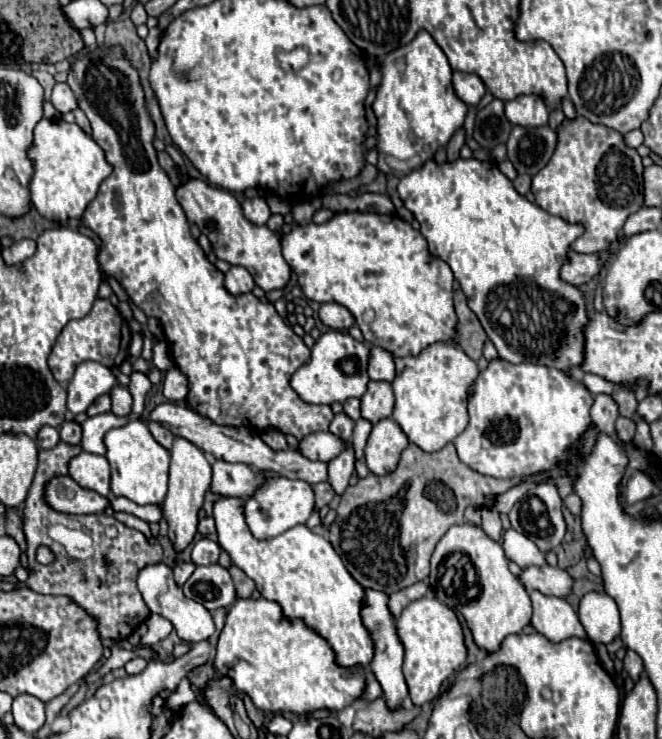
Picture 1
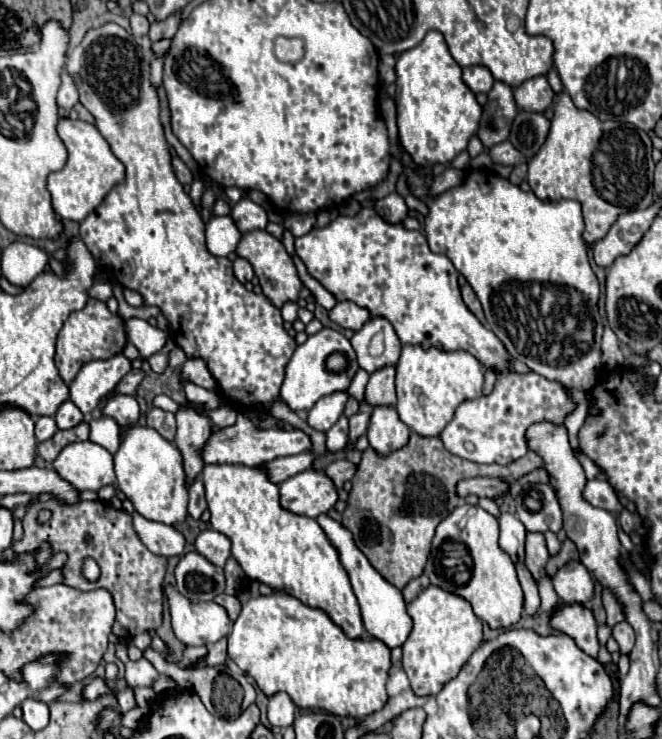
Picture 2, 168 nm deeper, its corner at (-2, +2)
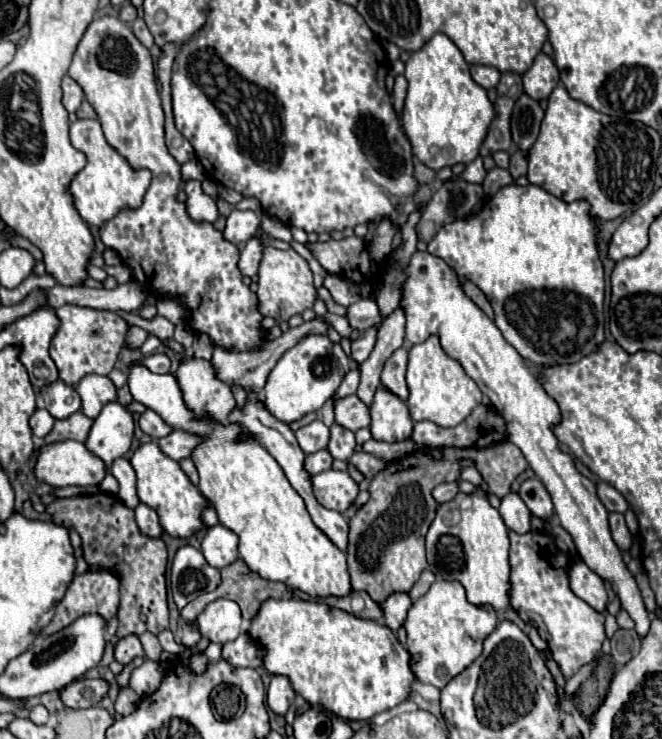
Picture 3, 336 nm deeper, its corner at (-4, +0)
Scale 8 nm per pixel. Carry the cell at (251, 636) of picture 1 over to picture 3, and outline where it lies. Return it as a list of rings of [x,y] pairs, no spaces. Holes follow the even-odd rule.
[[[297,598],[265,600],[257,616],[251,620],[249,636],[255,644],[265,648],[263,668],[269,676],[287,676],[293,684],[293,690],[311,706],[323,706],[343,720],[371,720],[375,714],[395,708],[407,700],[409,684],[415,680],[409,668],[409,654],[395,638],[395,632],[377,622],[355,618],[353,614],[327,606],[325,602]]]

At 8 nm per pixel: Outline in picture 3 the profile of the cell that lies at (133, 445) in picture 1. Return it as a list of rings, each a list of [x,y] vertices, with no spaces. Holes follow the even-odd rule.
[[[155,440],[141,444],[133,452],[129,462],[137,474],[137,496],[139,496],[139,500],[159,514],[161,526],[167,534],[179,536],[179,538],[189,538],[193,532],[203,528],[201,508],[207,504],[207,500],[191,484],[187,474],[181,470],[179,462],[165,456]]]

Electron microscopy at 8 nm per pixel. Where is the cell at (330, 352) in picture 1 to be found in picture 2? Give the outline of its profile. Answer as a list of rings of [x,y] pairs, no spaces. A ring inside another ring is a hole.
[[[323,328],[321,332],[309,336],[305,344],[295,348],[291,360],[285,366],[285,378],[283,378],[283,384],[281,384],[281,390],[279,390],[279,398],[293,412],[311,410],[313,404],[319,398],[323,398],[327,394],[333,394],[333,392],[339,392],[339,390],[347,390],[349,384],[351,384],[351,378],[357,372],[357,368],[359,368],[359,364],[357,364],[357,358],[355,358],[355,352],[353,352],[349,340],[337,330]],[[333,352],[341,352],[347,358],[347,368],[341,374],[329,374],[329,370],[325,368],[325,360]]]

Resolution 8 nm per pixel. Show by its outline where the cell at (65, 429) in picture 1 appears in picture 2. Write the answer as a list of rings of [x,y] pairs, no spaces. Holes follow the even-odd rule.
[[[65,400],[65,402],[57,408],[57,412],[55,412],[55,422],[57,422],[57,426],[63,428],[63,430],[77,426],[81,420],[83,420],[83,414],[81,414],[81,410],[79,410],[71,400]]]

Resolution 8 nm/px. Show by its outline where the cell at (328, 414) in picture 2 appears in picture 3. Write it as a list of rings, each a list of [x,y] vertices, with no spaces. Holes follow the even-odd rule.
[[[353,368],[353,370],[343,378],[341,386],[335,390],[335,394],[333,394],[333,402],[341,400],[341,398],[345,398],[345,396],[355,394],[355,392],[357,392],[357,386],[359,386],[359,370]]]

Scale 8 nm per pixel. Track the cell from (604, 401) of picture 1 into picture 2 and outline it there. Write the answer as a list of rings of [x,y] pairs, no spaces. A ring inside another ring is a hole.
[[[467,478],[457,482],[457,496],[459,502],[465,502],[467,494],[475,494],[475,496],[487,496],[487,498],[495,498],[499,494],[507,494],[509,484],[505,484],[503,480],[493,480],[493,478]]]

